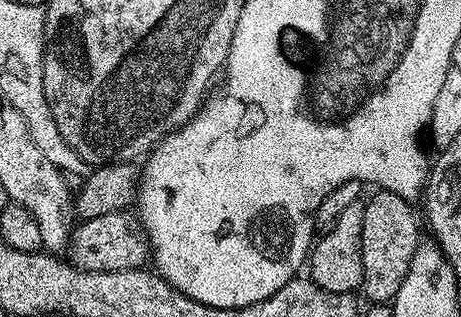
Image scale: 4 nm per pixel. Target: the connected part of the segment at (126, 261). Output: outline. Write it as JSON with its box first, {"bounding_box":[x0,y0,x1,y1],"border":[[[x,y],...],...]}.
{"bounding_box":[69,209,152,274],"border":[[[125,209],[79,221],[72,232],[72,249],[69,254],[70,265],[75,266],[78,270],[86,270],[89,274],[116,272],[117,270],[140,270],[147,265],[152,254],[152,247],[150,239],[142,229],[137,213]]]}

